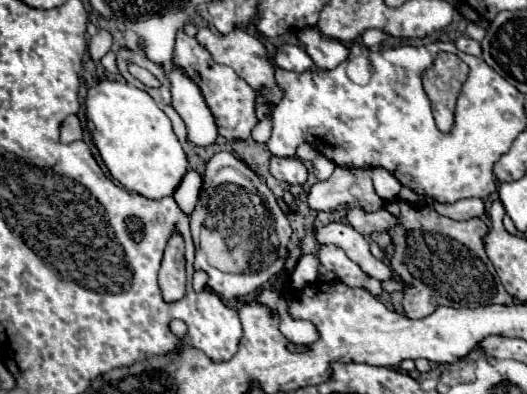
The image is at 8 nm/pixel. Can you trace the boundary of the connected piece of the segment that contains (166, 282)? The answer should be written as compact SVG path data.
M180 234L168 238L162 266L158 272L158 284L166 302L178 302L186 294L186 272L184 272L184 240Z

